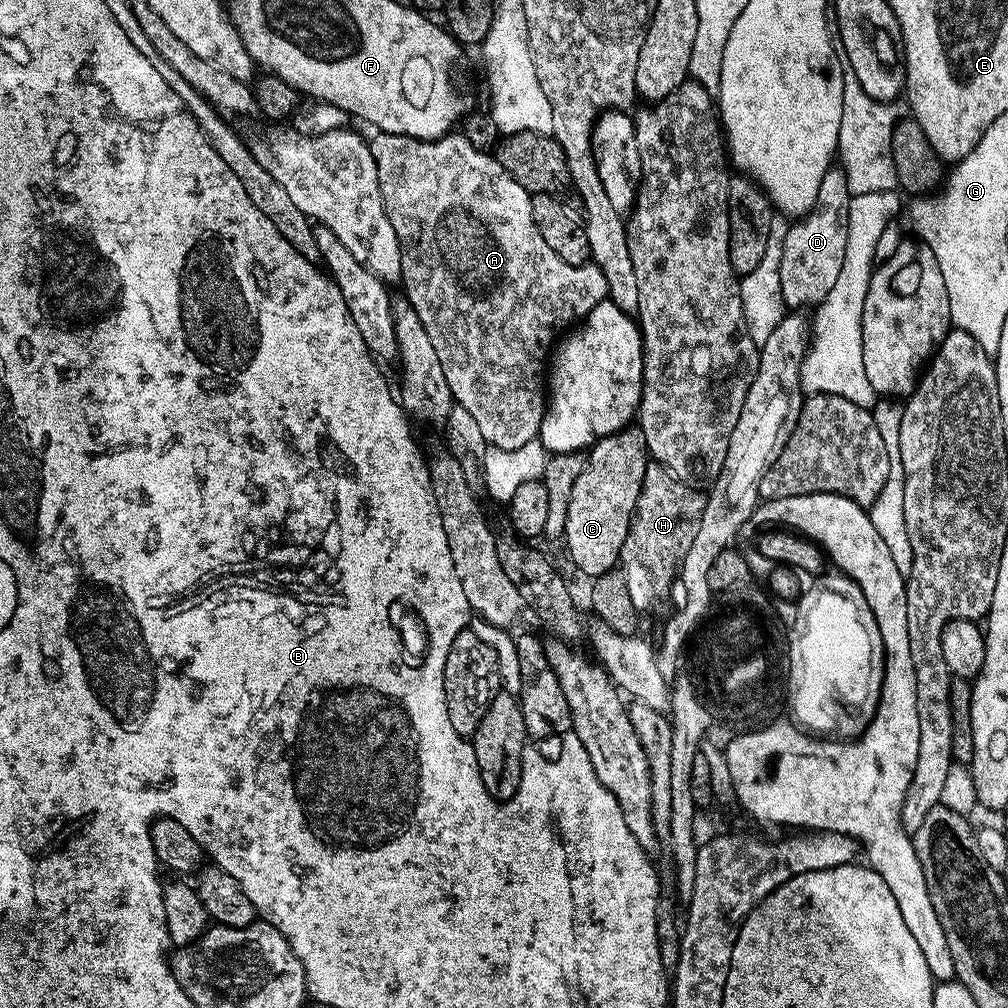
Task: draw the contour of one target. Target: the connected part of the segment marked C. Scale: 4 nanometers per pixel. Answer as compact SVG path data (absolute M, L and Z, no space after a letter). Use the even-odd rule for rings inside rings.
M629 426L597 440L587 453L582 474L574 482L574 491L570 494L570 510L566 514L563 543L568 543L568 556L572 564L587 578L595 578L613 571L620 560L620 551L628 544L628 527L632 525L632 515L636 512L638 494L642 490L642 478L650 463L646 434L639 426Z

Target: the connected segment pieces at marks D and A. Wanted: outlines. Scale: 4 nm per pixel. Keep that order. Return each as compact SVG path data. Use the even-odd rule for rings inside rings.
M833 166L828 169L826 177L822 178L814 206L807 215L790 225L780 259L780 285L787 309L817 307L835 285L845 258L851 197L844 170Z
M376 132L373 137L370 143L374 166L378 166L378 186L382 190L386 218L390 218L390 226L394 226L394 234L398 234L400 243L404 271L402 288L412 303L412 308L418 310L418 318L422 318L422 326L426 326L430 342L434 342L434 350L438 353L438 362L442 362L442 374L446 374L446 383L450 385L452 399L457 405L465 407L478 422L479 429L489 445L506 451L517 450L526 442L539 437L546 407L546 365L558 337L569 326L583 321L588 312L598 306L598 302L608 299L606 276L597 264L568 264L558 258L554 250L550 250L546 238L542 238L542 234L538 234L538 226L534 226L532 196L522 186L518 186L518 182L514 182L514 178L500 165L491 151L475 149L461 134L440 136L436 140L419 140L389 132Z

